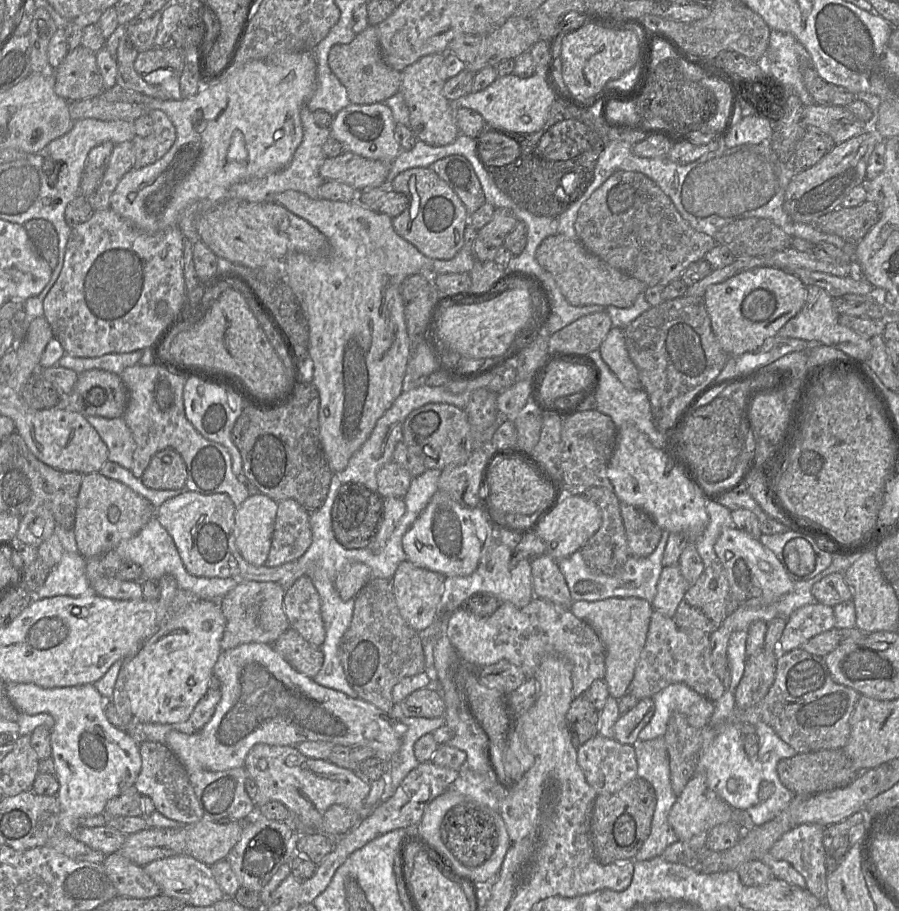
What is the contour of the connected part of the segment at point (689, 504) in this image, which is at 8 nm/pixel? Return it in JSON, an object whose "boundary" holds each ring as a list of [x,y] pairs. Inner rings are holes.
{"boundary":[[[634,425],[618,429],[616,447],[610,458],[606,475],[620,502],[639,508],[649,514],[663,531],[682,534],[689,542],[695,542],[706,529],[709,523],[706,511],[707,501],[662,449],[654,447],[648,437]]]}

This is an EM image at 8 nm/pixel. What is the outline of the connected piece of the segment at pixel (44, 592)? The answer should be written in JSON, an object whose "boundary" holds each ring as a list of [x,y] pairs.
{"boundary":[[[56,524],[54,533],[58,536],[64,552],[59,564],[51,568],[43,586],[34,592],[35,601],[54,596],[94,595],[86,576],[87,558],[79,553],[74,531]]]}

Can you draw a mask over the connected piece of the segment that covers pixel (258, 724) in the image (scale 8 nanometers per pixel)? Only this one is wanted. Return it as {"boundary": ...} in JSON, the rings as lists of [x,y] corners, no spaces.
{"boundary":[[[253,642],[241,644],[235,648],[221,651],[217,662],[213,668],[213,675],[220,681],[221,700],[217,704],[214,714],[207,724],[198,732],[194,734],[185,734],[177,730],[170,731],[165,737],[165,744],[170,750],[178,757],[180,762],[188,771],[196,770],[209,770],[214,772],[221,772],[233,768],[244,767],[245,758],[248,752],[256,744],[269,744],[269,745],[289,745],[297,746],[305,741],[328,742],[337,745],[352,746],[366,746],[375,752],[375,756],[386,761],[399,751],[404,735],[404,726],[399,720],[392,718],[388,713],[383,712],[373,704],[362,699],[350,698],[345,693],[324,687],[317,684],[312,678],[295,670],[273,647],[272,644]]]}

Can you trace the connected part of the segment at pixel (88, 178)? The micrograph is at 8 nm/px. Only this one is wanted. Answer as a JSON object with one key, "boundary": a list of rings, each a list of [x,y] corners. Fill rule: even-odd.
{"boundary":[[[106,141],[89,152],[80,183],[80,195],[90,197],[96,193],[107,170],[113,149],[114,144]]]}

